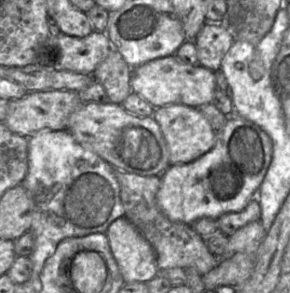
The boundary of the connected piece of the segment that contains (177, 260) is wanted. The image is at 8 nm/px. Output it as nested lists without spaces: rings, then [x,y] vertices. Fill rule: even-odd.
[[[114,170],[120,187],[120,199],[124,217],[128,219],[152,246],[159,272],[170,268],[193,268],[205,275],[219,264],[219,258],[207,248],[203,238],[191,225],[171,221],[157,204],[156,195],[160,187],[160,175],[140,176],[121,170]]]

